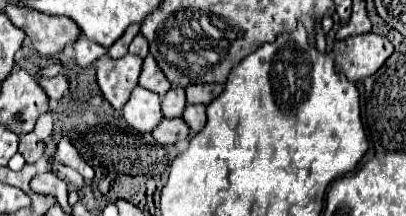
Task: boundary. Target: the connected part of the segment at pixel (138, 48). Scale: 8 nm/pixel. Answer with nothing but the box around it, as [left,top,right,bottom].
[129,33,149,57]

